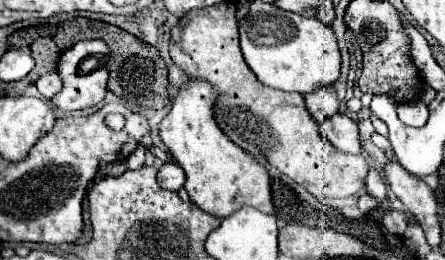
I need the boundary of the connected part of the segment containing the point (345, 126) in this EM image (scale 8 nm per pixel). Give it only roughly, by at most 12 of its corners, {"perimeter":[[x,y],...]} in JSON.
{"perimeter":[[334,114],[322,134],[342,152],[360,152],[358,122]]}

